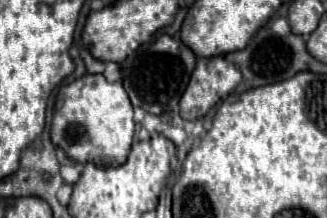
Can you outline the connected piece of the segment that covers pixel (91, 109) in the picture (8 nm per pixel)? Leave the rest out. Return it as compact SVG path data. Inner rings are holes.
M84 75L66 87L58 91L56 97L56 113L52 117L52 143L64 153L78 161L78 163L96 163L96 165L106 165L106 167L120 167L130 151L132 137L134 137L134 109L128 99L128 93L124 91L122 83L108 83L104 75Z

